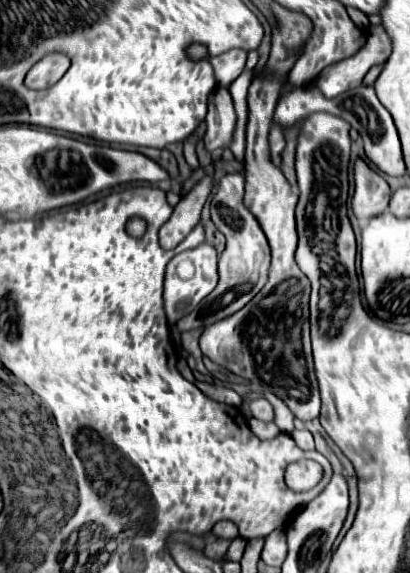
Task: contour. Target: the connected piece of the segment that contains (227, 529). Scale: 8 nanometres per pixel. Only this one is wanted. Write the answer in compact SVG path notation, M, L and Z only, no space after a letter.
M218 522L212 532L216 536L224 536L224 538L236 538L238 536L238 528L232 524L232 522Z

